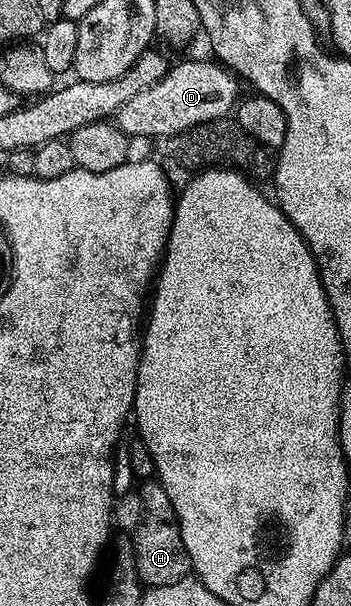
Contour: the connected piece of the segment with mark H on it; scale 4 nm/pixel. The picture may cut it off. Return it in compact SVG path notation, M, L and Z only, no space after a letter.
M148 478L141 484L144 485L140 488L140 504L144 507L144 513L136 524L136 533L131 533L130 536L141 585L157 588L187 580L190 576L190 565L186 546L182 542L180 523L174 514L174 506L170 506L170 498L166 498L166 490L159 480Z

